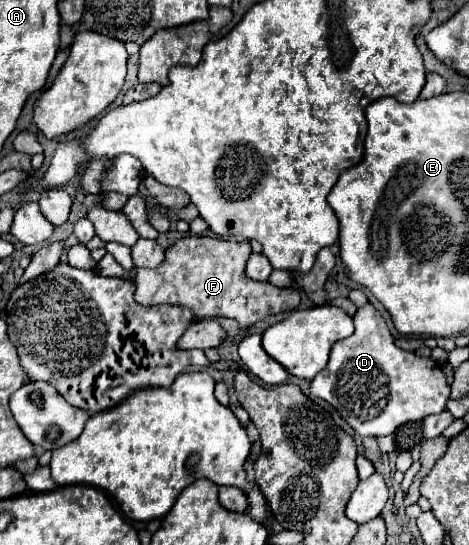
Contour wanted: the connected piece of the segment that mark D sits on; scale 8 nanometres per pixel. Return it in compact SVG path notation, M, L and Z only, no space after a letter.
M371 303L355 311L353 323L353 335L333 345L327 367L311 381L315 397L333 405L355 433L363 437L391 435L407 421L421 421L445 409L449 385L445 373L431 357L417 357L399 349L381 313Z

